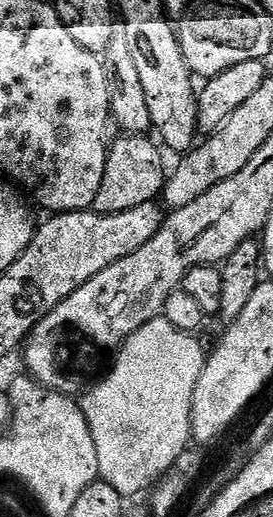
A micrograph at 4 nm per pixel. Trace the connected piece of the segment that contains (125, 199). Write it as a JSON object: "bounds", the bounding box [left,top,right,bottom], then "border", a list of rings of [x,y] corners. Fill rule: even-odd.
{"bounds":[93,135,168,215],"border":[[[126,135],[121,138],[115,143],[113,140],[109,148],[104,181],[100,185],[100,193],[96,193],[93,210],[99,211],[101,215],[124,213],[136,205],[153,203],[163,194],[163,187],[166,186],[168,168],[162,164],[162,155],[158,152],[159,144],[153,138],[150,140],[150,137],[141,135]]]}

